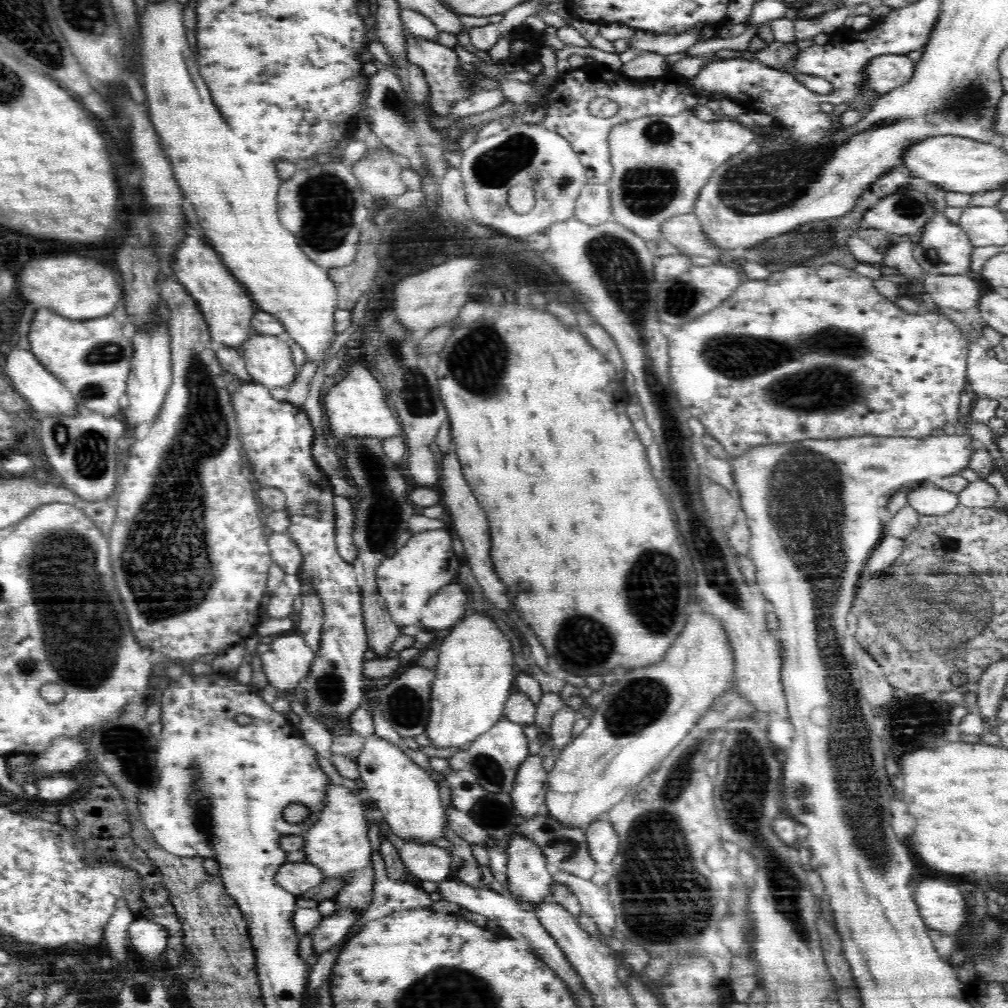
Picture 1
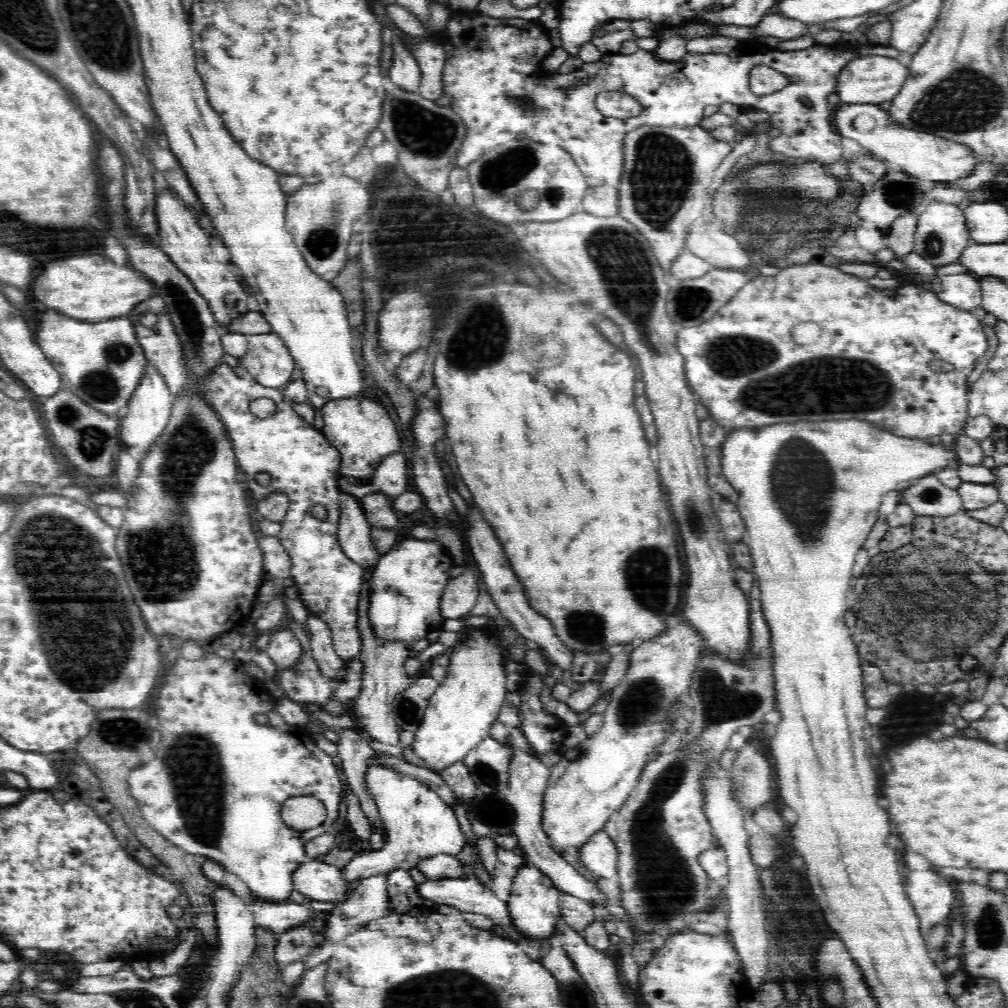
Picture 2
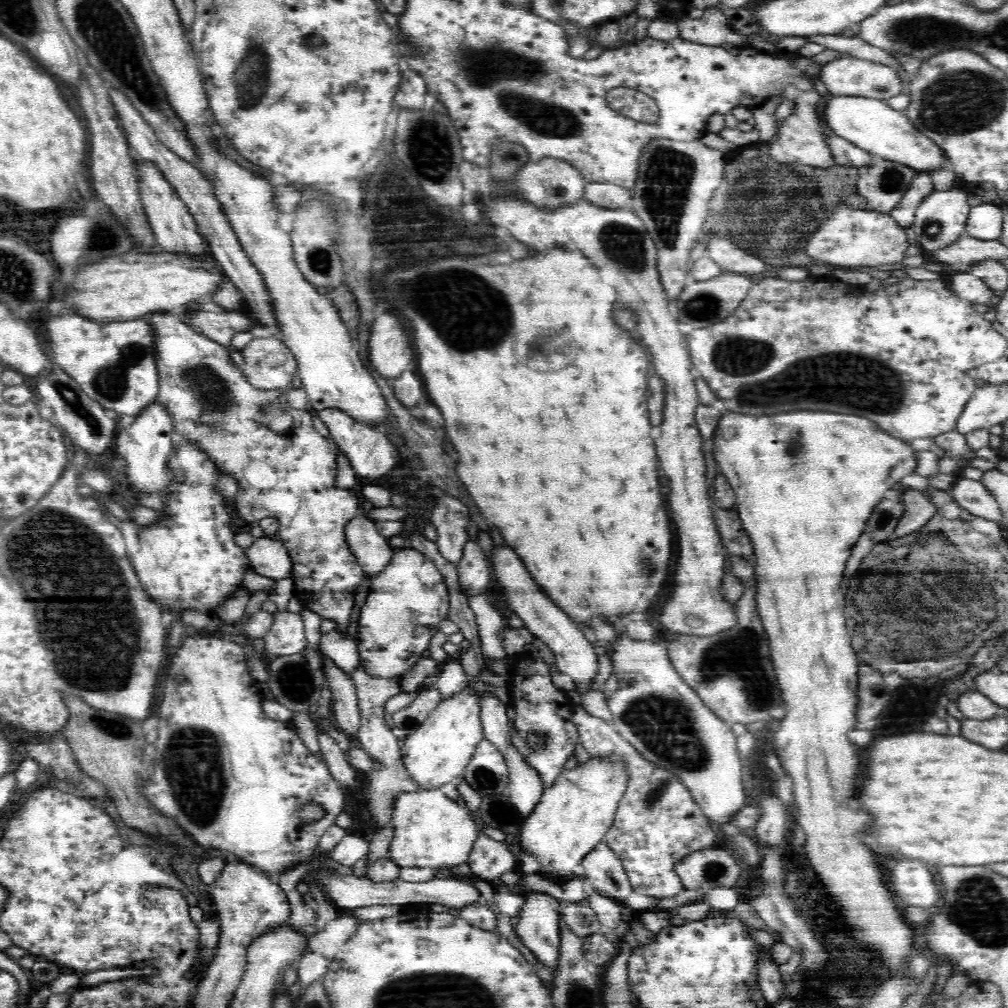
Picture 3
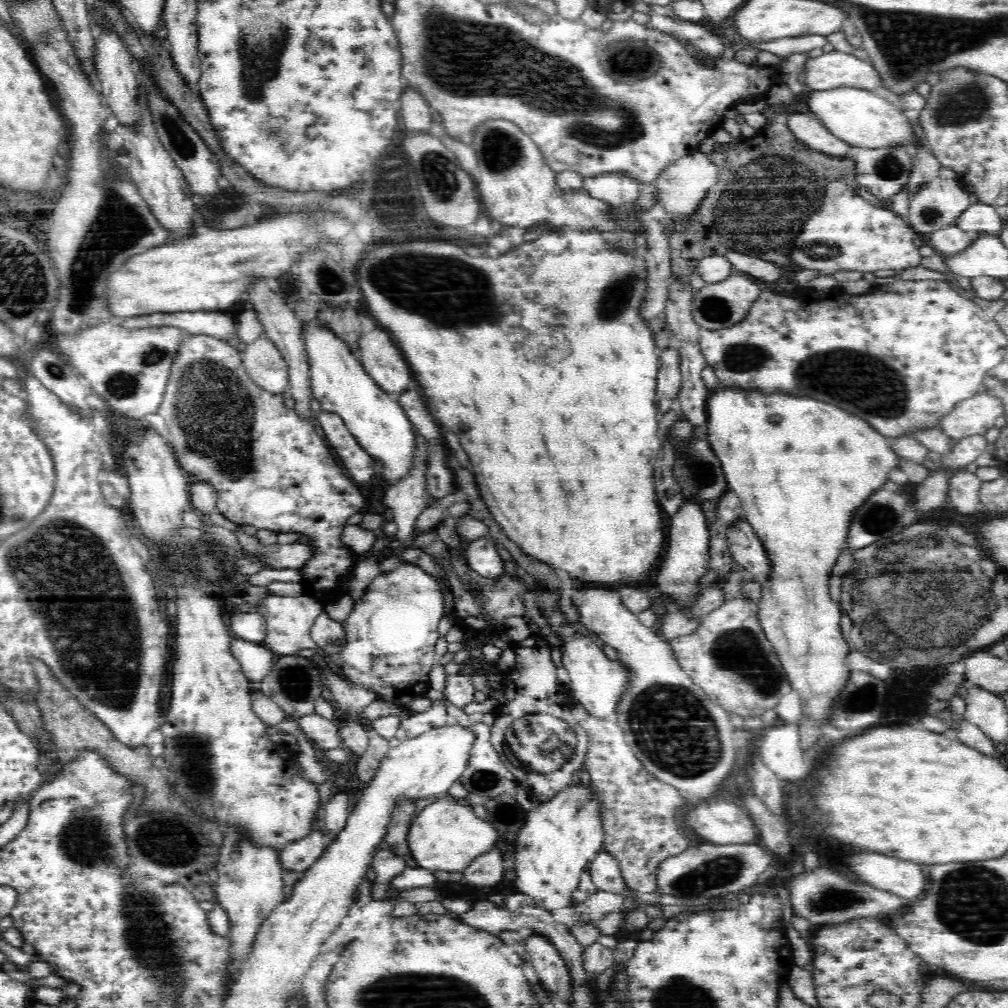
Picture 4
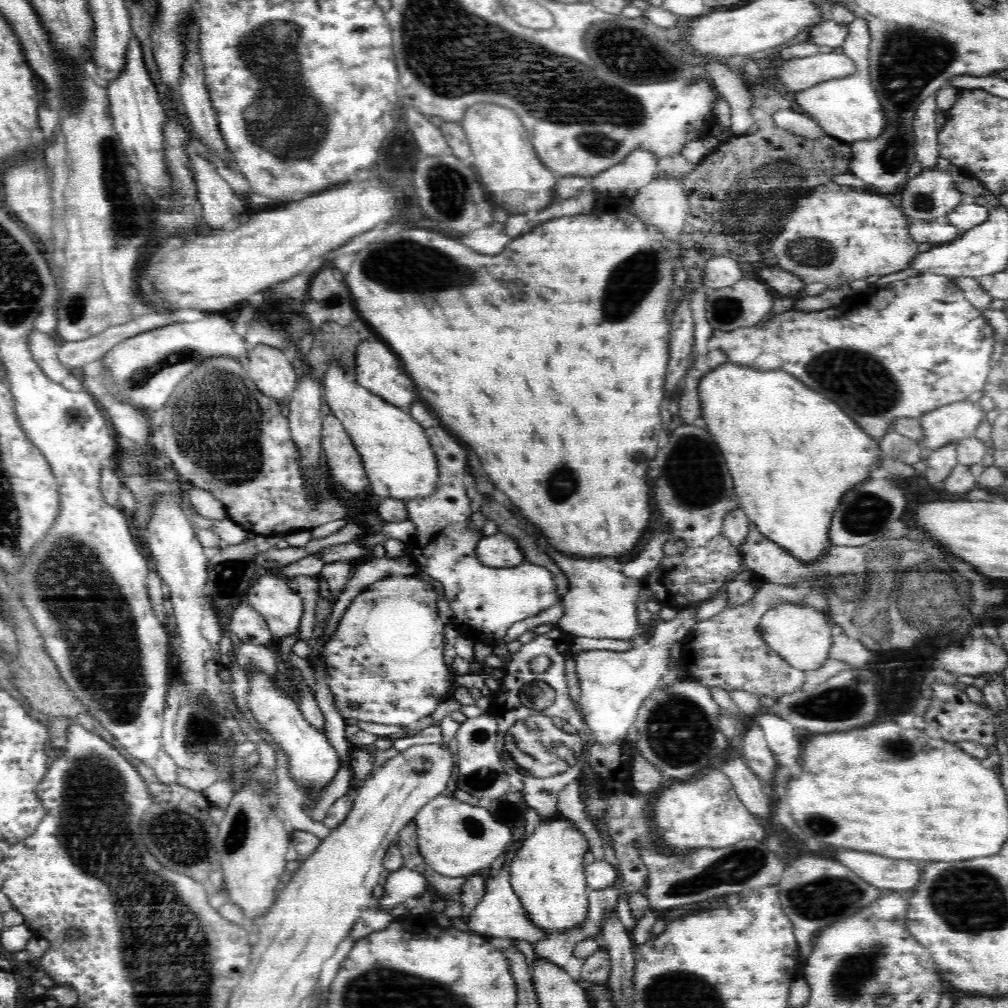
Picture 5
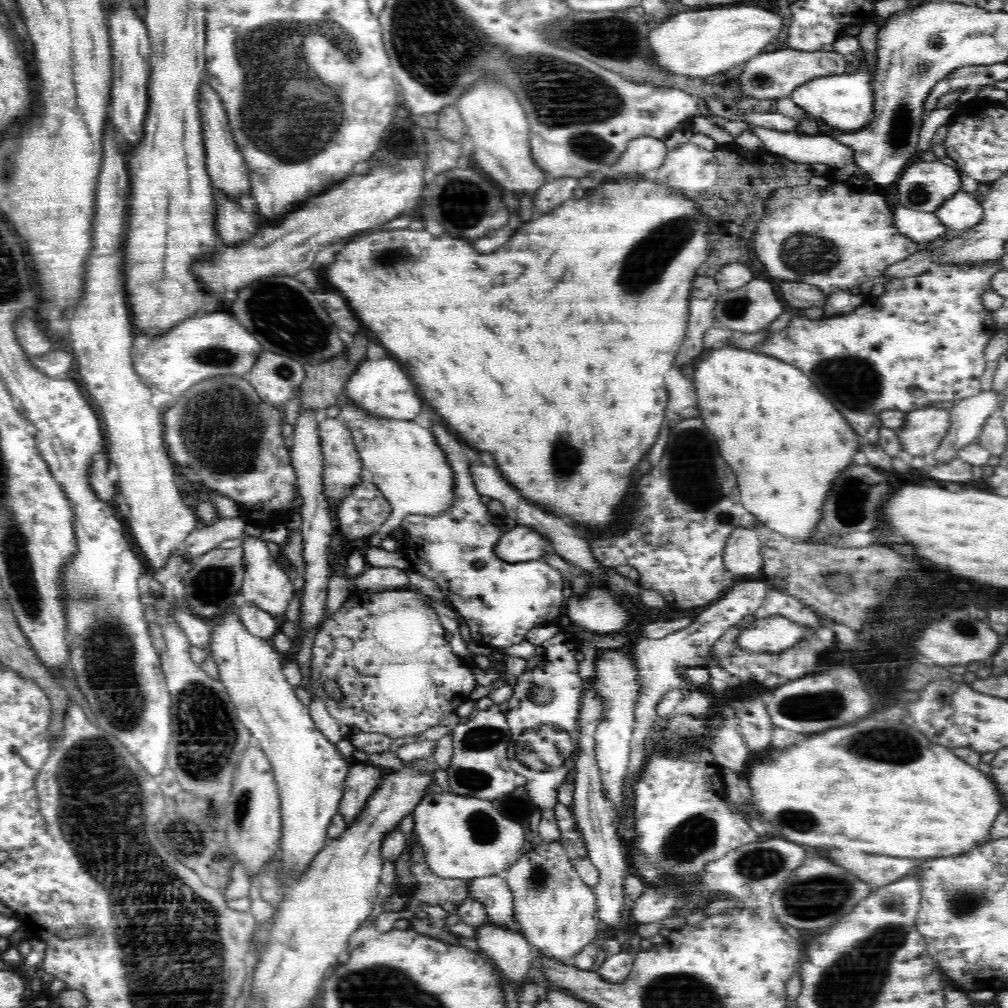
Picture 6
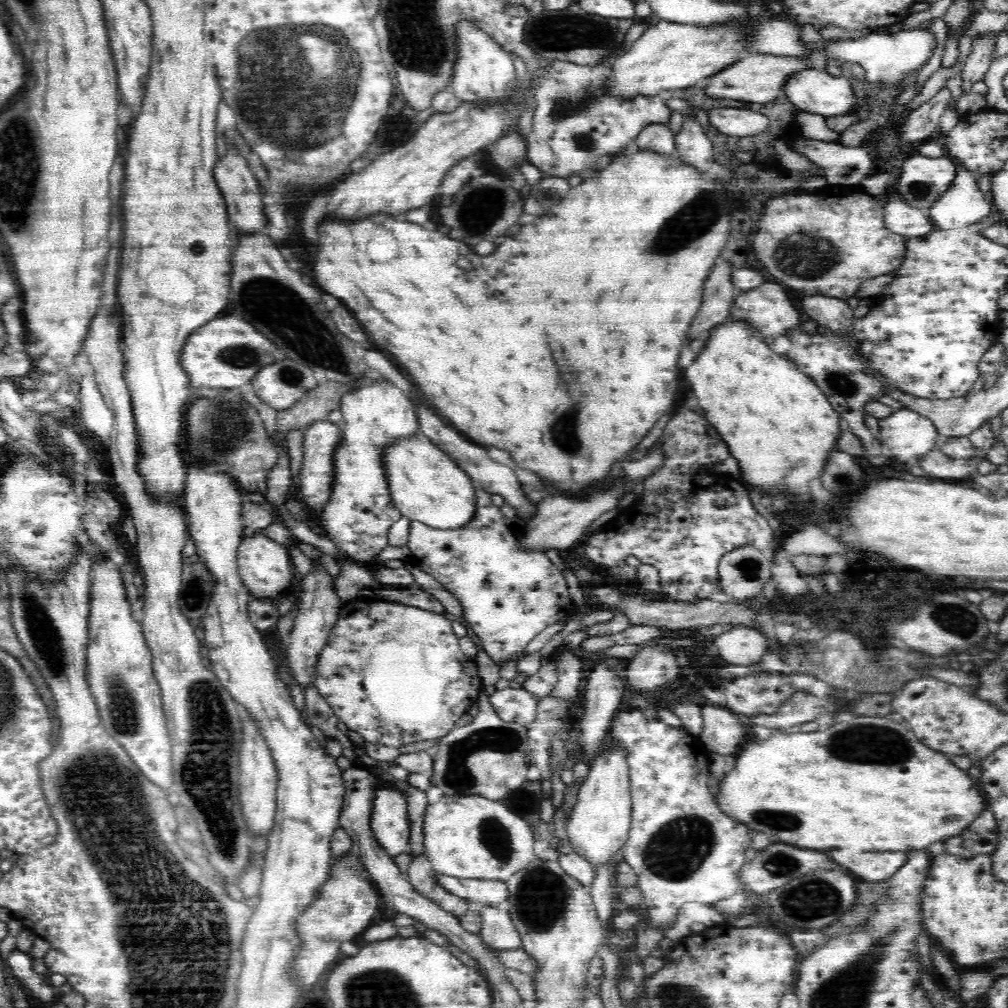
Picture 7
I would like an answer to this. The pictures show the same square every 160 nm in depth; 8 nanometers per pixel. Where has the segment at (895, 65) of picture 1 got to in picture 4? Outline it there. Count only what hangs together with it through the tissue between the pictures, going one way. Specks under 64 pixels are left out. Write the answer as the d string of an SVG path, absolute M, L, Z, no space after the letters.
M836 50L809 58L805 70L805 84L816 91L843 88L882 93L885 88L871 62Z

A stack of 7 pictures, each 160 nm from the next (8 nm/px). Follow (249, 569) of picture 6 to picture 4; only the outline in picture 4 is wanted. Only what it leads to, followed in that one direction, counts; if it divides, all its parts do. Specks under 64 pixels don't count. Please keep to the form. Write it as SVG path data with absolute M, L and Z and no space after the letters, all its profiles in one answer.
M268 591L267 597L260 601L257 611L264 615L268 629L268 634L266 634L262 644L271 652L278 652L282 655L296 655L298 650L304 650L304 648L317 650L317 644L311 637L311 629L314 621L324 611L324 607L316 599L304 594L298 597L278 596Z

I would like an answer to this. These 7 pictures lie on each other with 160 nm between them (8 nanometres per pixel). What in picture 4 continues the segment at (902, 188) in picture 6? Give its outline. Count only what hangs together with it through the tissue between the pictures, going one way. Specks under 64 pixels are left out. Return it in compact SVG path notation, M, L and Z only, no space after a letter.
M934 178L934 180L926 181L910 197L908 216L904 219L914 232L925 236L949 228L956 225L958 218L970 206L969 193L956 179Z

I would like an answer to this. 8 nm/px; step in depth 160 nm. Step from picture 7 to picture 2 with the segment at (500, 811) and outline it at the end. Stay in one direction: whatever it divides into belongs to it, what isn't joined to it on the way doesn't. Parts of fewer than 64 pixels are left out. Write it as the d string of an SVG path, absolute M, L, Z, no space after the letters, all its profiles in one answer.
M370 764L365 780L386 830L385 843L381 849L369 855L356 855L341 869L343 882L351 884L354 880L362 880L398 868L416 868L420 860L436 854L456 856L462 852L467 841L452 806L434 793L434 790L426 787L421 780L416 780L412 775L406 775L405 772L387 764Z

